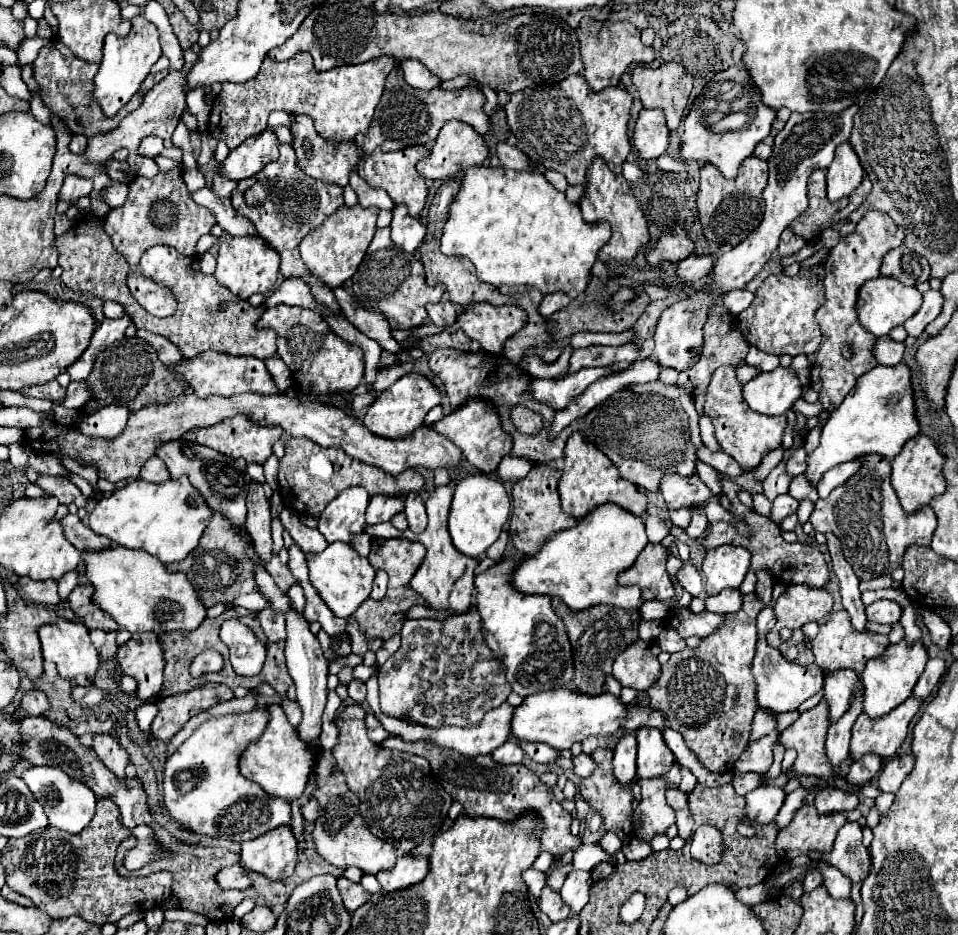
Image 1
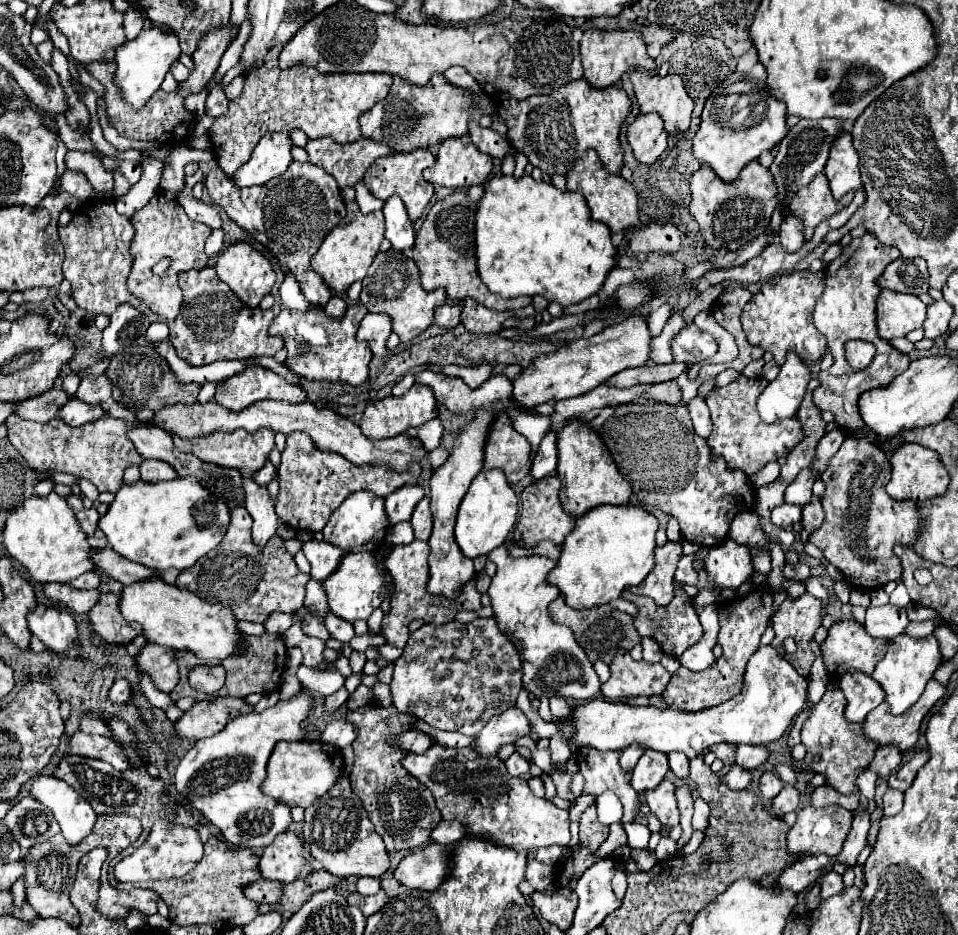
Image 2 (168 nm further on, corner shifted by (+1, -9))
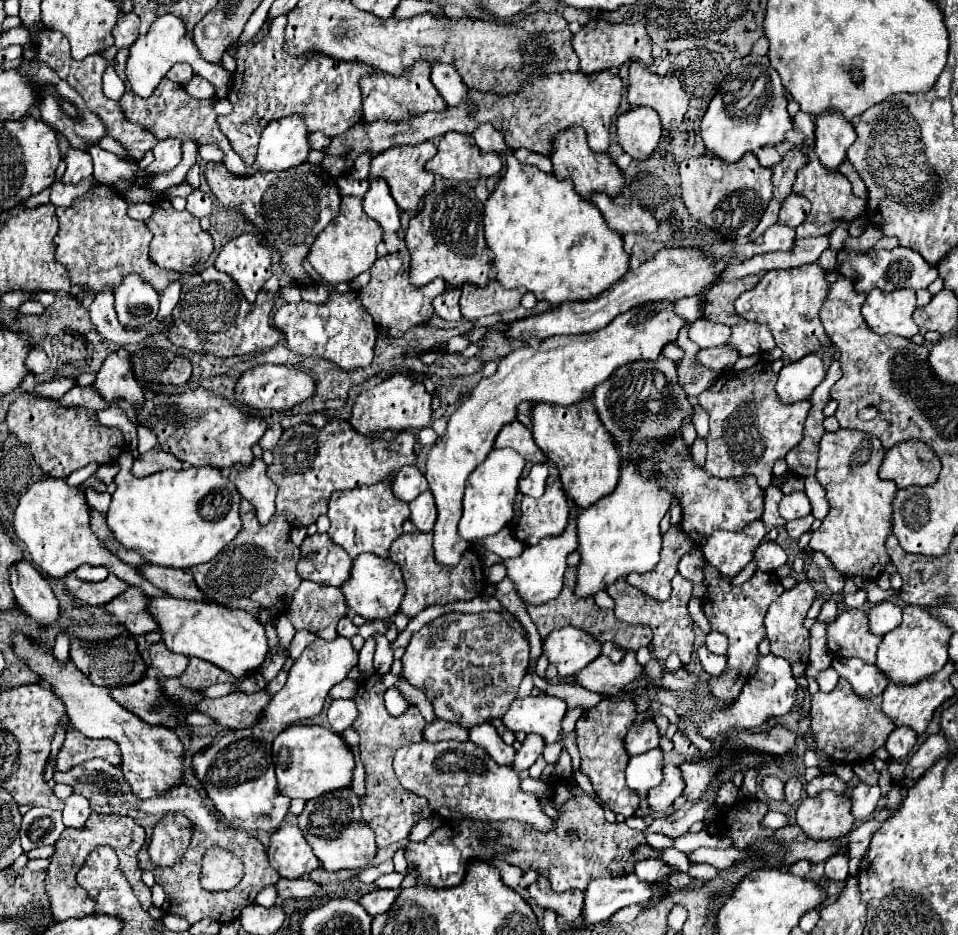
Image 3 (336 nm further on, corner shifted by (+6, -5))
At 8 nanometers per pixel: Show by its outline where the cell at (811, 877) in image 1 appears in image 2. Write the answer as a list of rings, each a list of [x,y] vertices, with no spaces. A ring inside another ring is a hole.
[[[828,871],[824,877],[822,877],[822,899],[828,899],[832,895],[838,895],[840,891],[844,889],[844,883],[842,883],[842,875],[838,875],[836,871]]]

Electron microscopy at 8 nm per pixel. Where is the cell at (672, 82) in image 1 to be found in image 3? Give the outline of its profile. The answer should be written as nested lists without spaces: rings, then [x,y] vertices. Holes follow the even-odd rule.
[[[637,61],[629,67],[627,99],[631,107],[645,105],[655,109],[663,129],[677,129],[689,105],[689,95],[675,75],[655,75]]]

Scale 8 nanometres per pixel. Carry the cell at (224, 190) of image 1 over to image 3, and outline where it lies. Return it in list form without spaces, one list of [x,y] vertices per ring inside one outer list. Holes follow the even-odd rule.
[[[285,15],[273,19],[269,27],[269,35],[263,41],[255,41],[255,37],[239,47],[237,53],[237,71],[233,73],[233,83],[227,99],[233,105],[233,111],[225,117],[217,117],[219,129],[227,135],[233,151],[243,157],[245,165],[251,165],[255,155],[257,155],[257,143],[259,143],[259,133],[263,127],[273,121],[281,119],[287,115],[301,115],[305,123],[309,125],[309,131],[321,131],[327,137],[335,137],[351,129],[357,121],[361,121],[361,89],[359,89],[359,79],[365,75],[373,75],[375,69],[365,65],[365,63],[355,63],[355,61],[337,61],[325,55],[303,55],[303,57],[291,57],[283,51],[283,41],[285,41],[285,25],[287,19]]]

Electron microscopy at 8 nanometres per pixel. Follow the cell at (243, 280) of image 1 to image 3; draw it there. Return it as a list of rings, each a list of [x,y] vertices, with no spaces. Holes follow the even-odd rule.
[[[243,233],[225,243],[215,259],[215,269],[227,273],[249,303],[271,277],[271,251],[253,233]]]

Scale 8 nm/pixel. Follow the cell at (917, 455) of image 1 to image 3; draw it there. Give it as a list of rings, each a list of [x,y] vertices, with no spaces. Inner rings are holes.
[[[903,441],[891,447],[879,469],[879,477],[893,481],[899,489],[911,485],[933,485],[939,479],[941,461],[937,453],[923,441]]]

